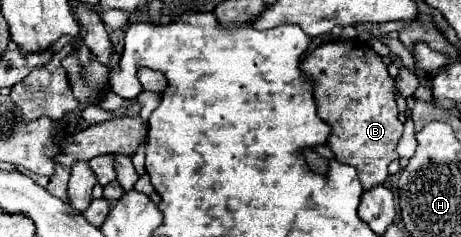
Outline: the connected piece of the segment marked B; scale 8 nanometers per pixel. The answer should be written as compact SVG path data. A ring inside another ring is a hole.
M331 40L313 48L301 62L301 72L313 82L313 98L317 104L317 116L331 126L327 146L333 150L335 158L357 170L363 190L369 190L387 180L387 166L397 160L395 146L403 134L403 124L399 122L399 110L395 102L395 80L387 72L383 58L363 40Z

